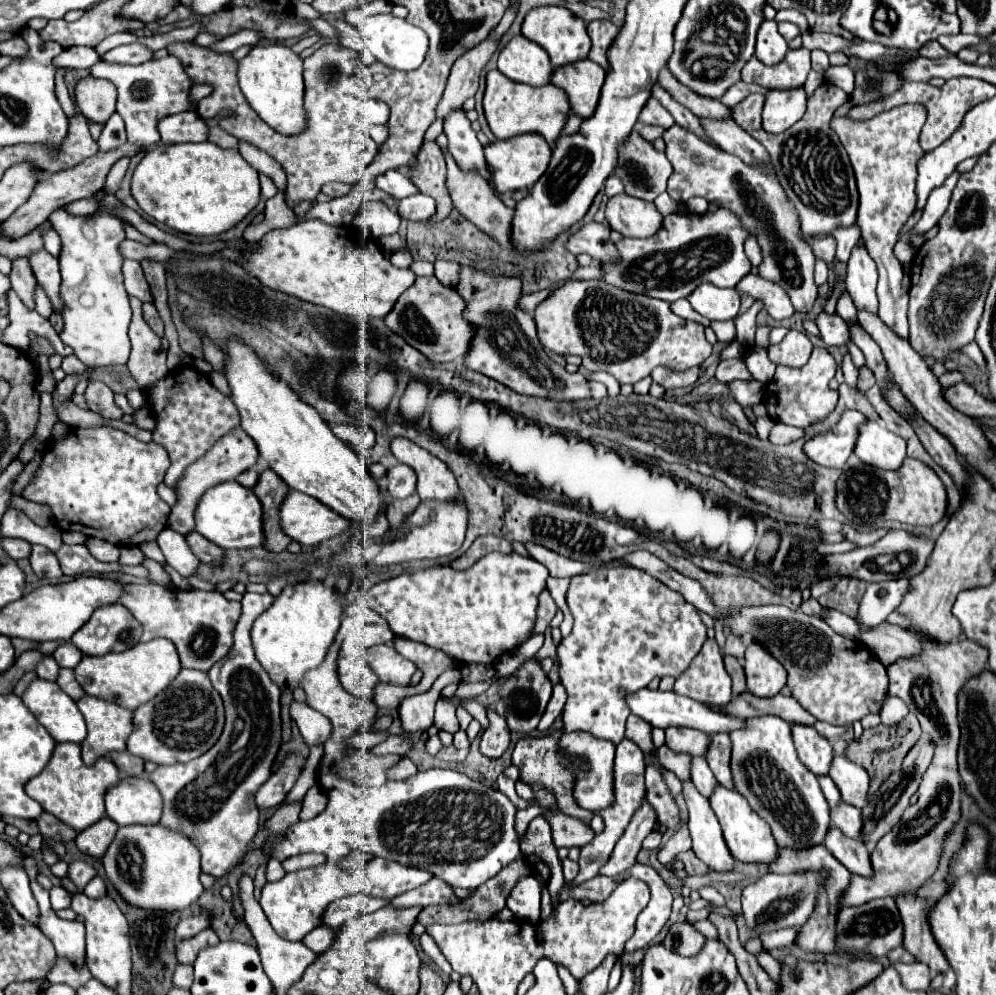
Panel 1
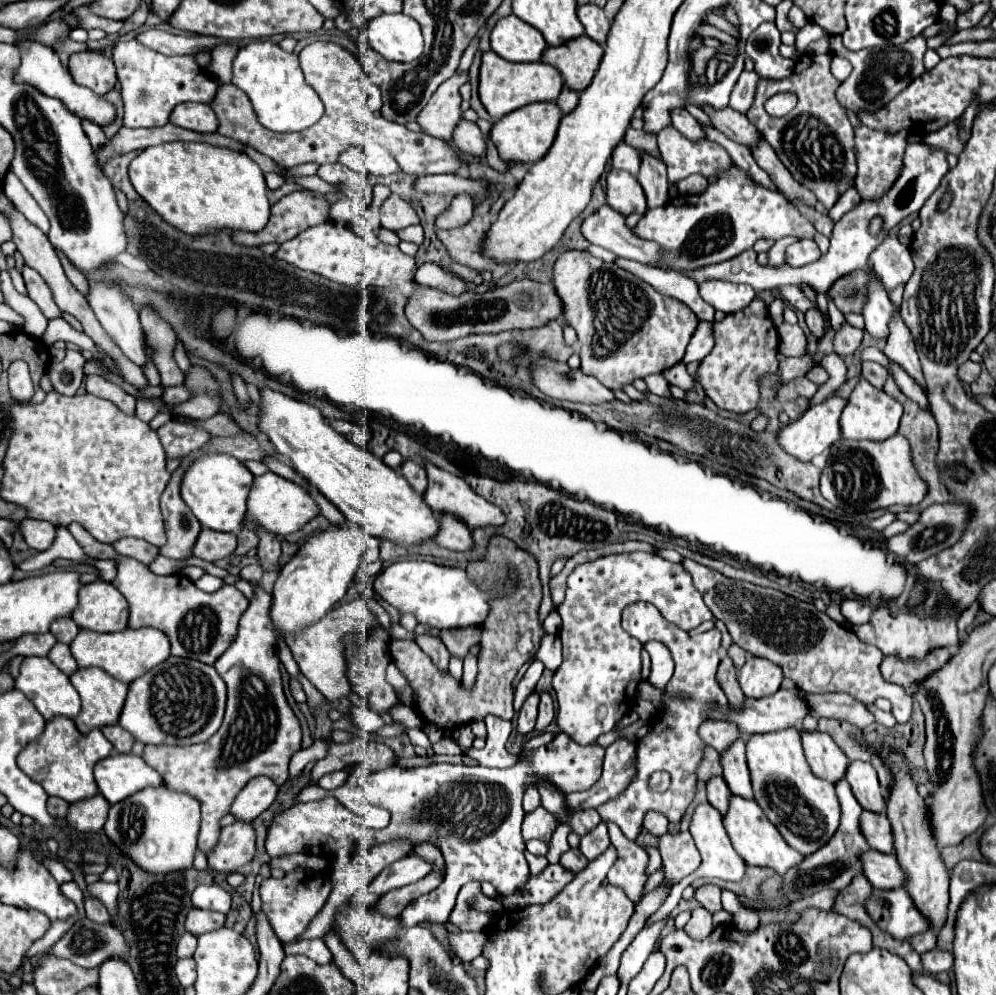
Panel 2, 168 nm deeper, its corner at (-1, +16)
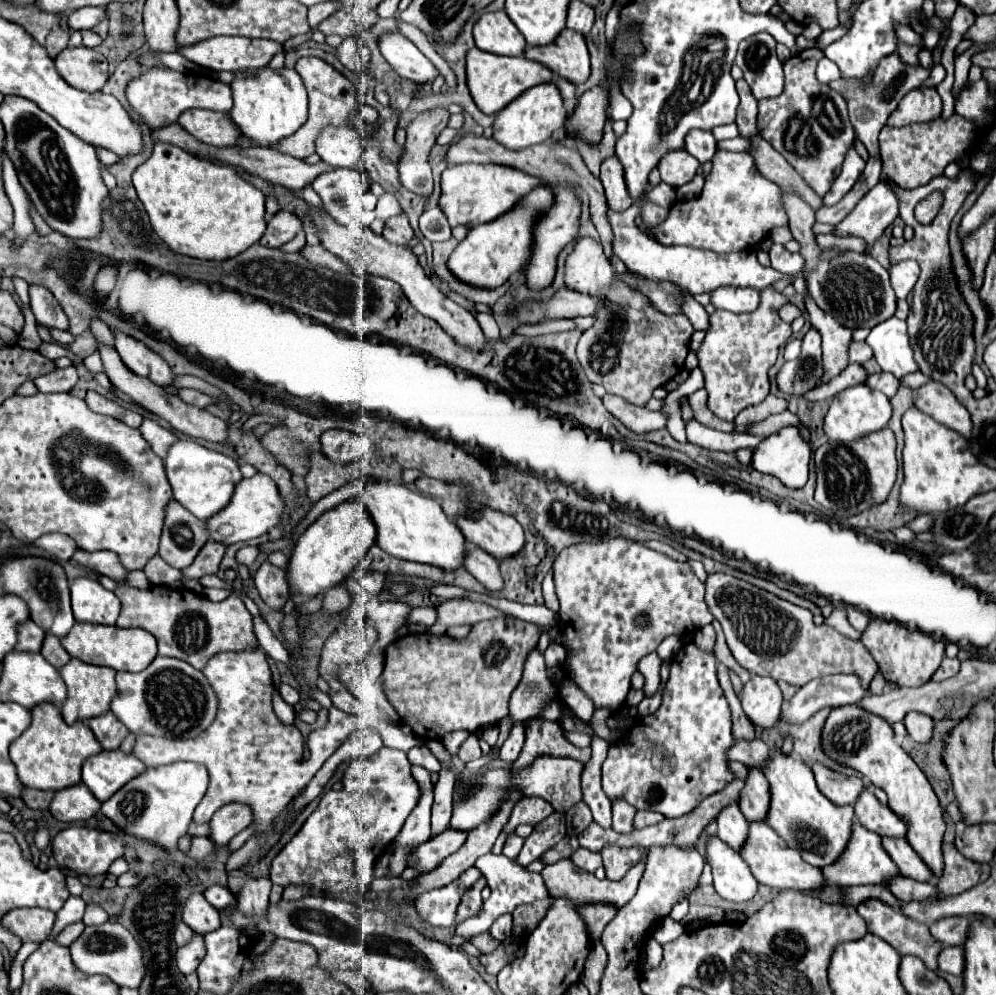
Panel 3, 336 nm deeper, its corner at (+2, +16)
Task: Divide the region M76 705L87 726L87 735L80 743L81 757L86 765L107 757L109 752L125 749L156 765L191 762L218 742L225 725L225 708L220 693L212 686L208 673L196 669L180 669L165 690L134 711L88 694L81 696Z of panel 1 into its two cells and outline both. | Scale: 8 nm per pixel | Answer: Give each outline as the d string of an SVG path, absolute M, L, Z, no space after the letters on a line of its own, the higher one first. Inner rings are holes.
M180 669L165 690L133 711L133 722L126 751L156 765L174 765L203 756L218 742L225 725L225 708L207 672Z
M88 694L81 696L76 701L76 705L87 726L87 735L84 737L84 741L80 743L81 757L84 764L94 764L100 757L107 757L109 752L125 750L126 739L134 728L133 711L127 710L127 708L123 708L123 706L114 702Z

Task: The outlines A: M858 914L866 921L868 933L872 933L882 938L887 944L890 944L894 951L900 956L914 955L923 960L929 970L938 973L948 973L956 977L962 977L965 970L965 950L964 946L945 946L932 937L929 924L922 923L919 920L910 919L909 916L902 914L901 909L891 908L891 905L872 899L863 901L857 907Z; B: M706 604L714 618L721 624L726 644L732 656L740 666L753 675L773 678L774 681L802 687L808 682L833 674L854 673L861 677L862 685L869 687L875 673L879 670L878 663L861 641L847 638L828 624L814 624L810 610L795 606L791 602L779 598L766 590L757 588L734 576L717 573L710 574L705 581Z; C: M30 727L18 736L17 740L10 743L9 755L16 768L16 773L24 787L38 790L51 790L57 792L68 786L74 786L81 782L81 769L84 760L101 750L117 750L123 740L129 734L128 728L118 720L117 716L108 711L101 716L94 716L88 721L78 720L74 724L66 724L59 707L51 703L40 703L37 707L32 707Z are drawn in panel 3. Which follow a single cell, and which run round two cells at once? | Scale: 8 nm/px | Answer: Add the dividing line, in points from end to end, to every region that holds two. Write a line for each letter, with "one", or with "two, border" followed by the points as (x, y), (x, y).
A: two, border (943, 945), (937, 956), (938, 971)
B: one
C: two, border (87, 721), (93, 736), (103, 749)

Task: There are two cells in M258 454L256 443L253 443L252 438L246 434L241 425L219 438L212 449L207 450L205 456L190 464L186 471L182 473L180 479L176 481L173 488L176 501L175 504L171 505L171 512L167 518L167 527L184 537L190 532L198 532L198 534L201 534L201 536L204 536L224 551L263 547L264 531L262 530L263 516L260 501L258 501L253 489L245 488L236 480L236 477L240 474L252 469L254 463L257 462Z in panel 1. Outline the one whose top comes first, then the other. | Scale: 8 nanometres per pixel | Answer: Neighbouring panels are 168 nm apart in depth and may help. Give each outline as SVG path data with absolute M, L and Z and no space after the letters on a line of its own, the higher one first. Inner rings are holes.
M241 425L219 438L212 449L207 450L205 456L190 464L186 471L182 473L180 479L176 481L176 485L173 488L176 494L176 501L175 504L171 505L171 512L167 518L167 527L170 530L174 530L174 532L178 532L178 534L182 534L184 537L195 531L193 511L202 494L208 488L215 486L215 484L236 480L236 477L240 476L240 474L252 469L254 463L257 462L258 454L256 443L253 443L252 438L246 434Z
M237 480L221 482L208 488L198 499L193 511L195 532L210 540L224 551L263 547L264 531L262 507L253 489L245 488Z

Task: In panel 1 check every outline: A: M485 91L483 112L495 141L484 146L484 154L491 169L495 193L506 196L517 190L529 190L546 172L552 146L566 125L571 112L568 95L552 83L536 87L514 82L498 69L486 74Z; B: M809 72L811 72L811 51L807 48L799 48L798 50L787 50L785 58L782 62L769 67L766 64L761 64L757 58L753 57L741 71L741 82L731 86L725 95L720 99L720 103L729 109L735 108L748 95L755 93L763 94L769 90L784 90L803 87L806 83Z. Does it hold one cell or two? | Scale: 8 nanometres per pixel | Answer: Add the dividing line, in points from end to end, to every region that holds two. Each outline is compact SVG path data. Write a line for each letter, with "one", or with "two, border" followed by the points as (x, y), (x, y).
A: two, border (495, 139), (510, 138), (513, 135), (535, 132), (552, 145)
B: two, border (741, 81), (758, 83), (769, 89)

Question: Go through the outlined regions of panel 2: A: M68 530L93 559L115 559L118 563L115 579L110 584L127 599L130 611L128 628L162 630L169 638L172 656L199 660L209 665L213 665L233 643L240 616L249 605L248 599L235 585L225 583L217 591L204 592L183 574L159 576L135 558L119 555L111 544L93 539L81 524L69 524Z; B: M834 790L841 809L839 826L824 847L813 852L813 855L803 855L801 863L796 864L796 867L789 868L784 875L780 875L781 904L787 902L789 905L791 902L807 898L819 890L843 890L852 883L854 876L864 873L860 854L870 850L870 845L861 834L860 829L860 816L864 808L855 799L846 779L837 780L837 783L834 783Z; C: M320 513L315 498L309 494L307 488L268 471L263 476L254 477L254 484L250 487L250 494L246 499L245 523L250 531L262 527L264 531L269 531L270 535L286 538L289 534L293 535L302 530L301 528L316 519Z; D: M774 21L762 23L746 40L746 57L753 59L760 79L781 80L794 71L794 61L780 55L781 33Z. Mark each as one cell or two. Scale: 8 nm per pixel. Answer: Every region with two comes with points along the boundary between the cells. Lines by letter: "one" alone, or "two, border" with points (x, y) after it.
A: one
B: one
C: one
D: one

